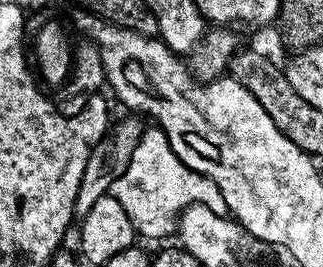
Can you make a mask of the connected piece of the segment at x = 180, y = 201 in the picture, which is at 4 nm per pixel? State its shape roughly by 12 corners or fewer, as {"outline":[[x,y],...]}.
{"outline":[[141,132],[108,193],[135,234],[173,236],[192,204],[227,212],[216,183]]}

